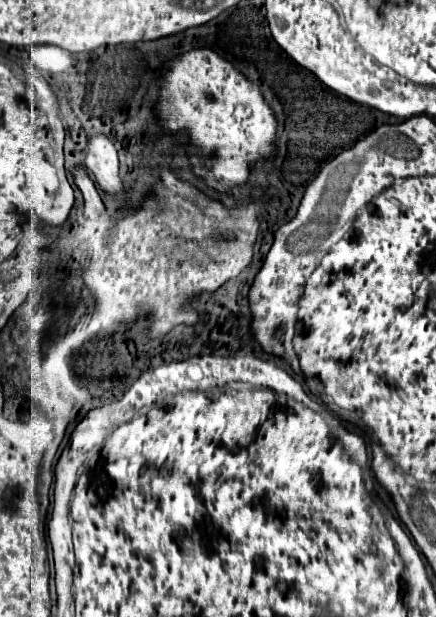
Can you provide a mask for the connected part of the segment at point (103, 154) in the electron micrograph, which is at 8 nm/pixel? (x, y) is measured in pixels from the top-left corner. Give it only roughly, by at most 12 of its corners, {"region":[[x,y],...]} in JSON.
{"region":[[108,137],[88,141],[86,167],[106,195],[122,193]]}

